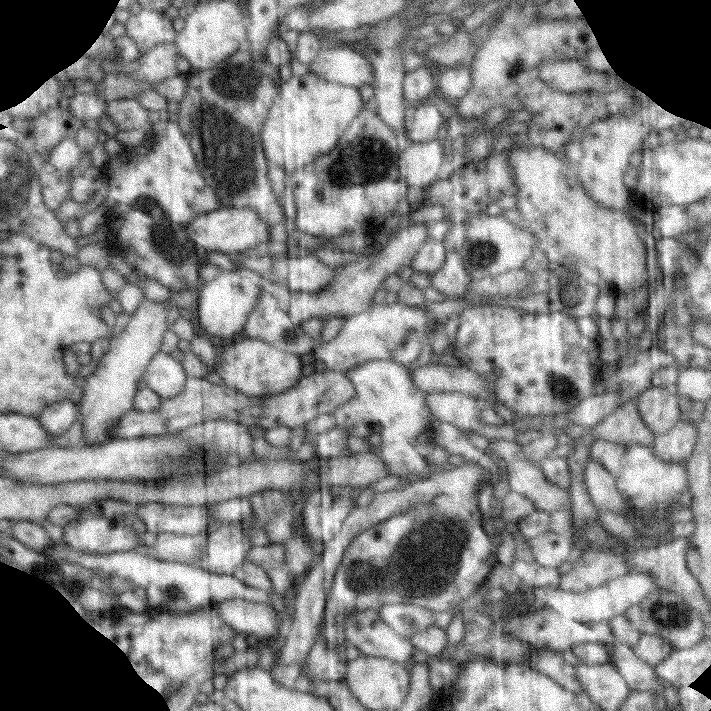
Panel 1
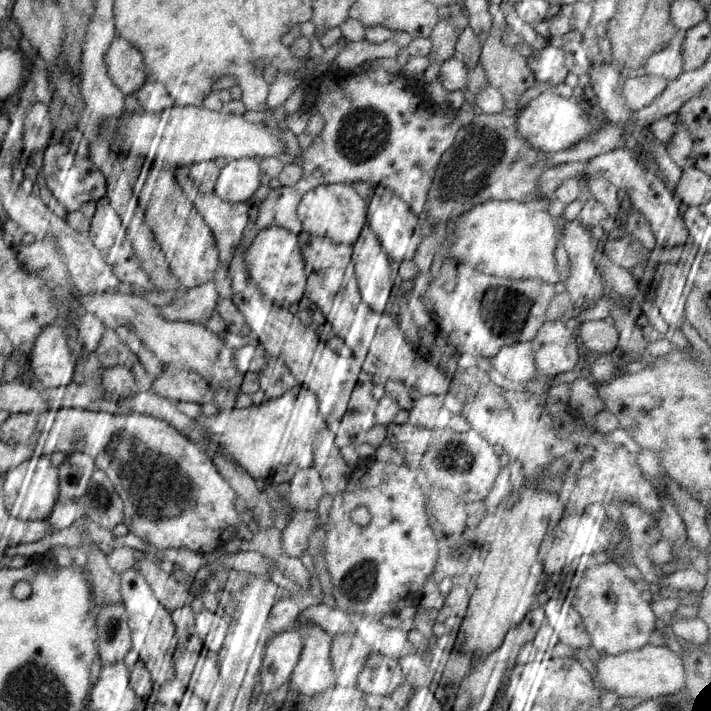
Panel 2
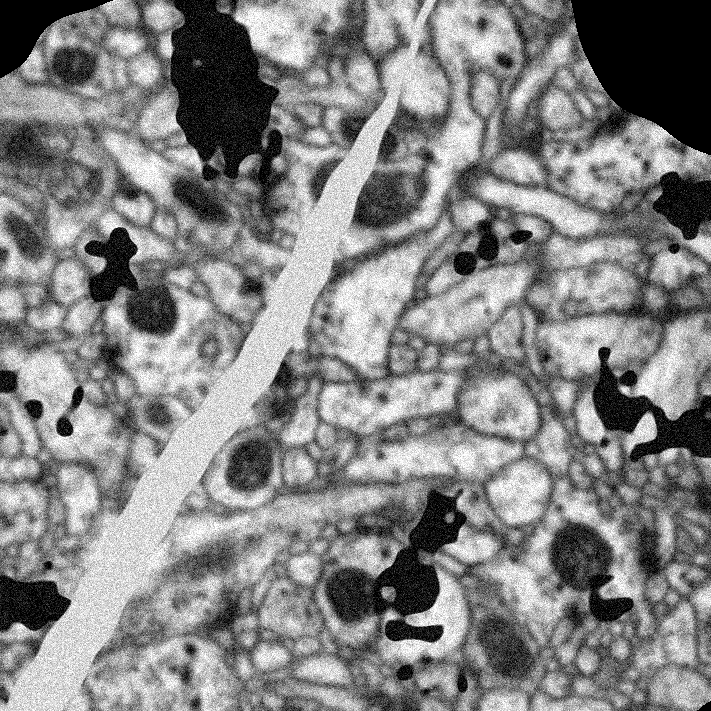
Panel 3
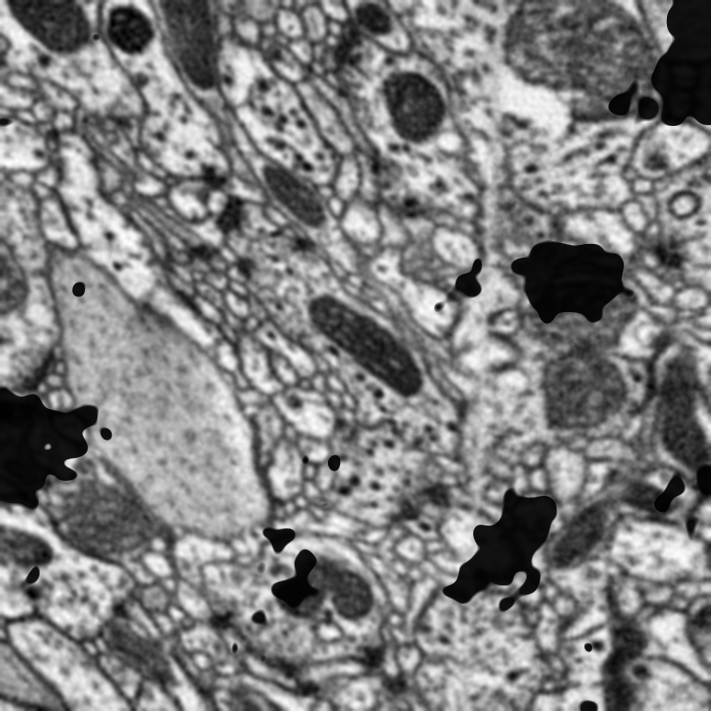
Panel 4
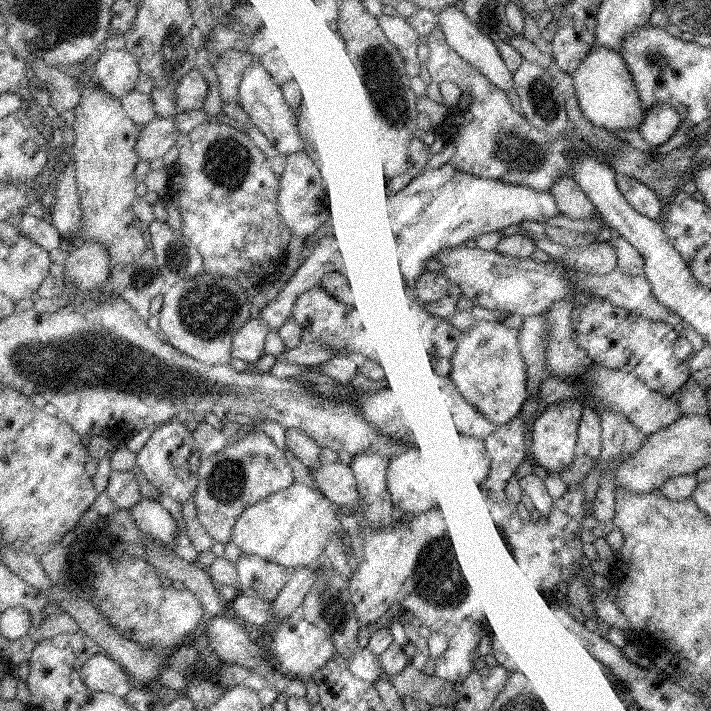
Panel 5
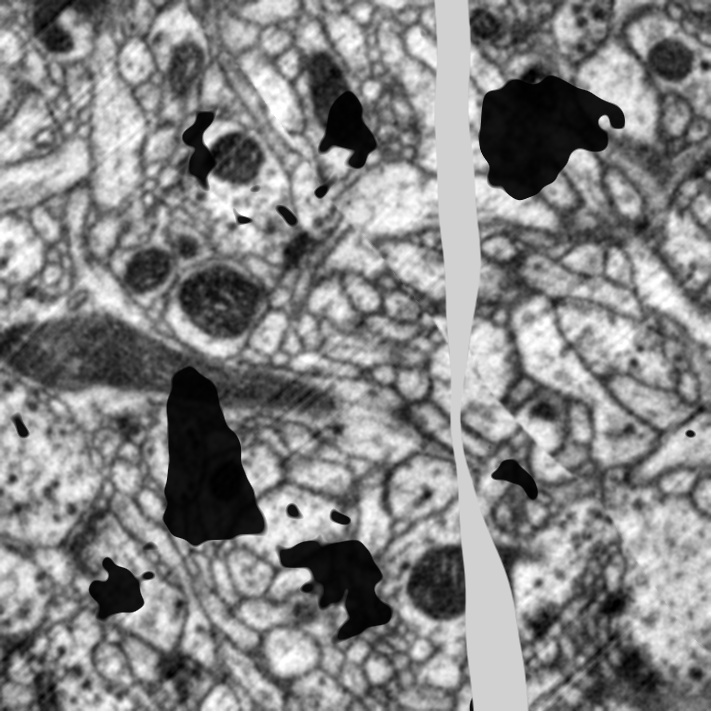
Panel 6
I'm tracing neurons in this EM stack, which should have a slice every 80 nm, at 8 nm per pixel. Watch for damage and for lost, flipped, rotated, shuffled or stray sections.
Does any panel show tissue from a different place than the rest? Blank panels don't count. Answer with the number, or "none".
4

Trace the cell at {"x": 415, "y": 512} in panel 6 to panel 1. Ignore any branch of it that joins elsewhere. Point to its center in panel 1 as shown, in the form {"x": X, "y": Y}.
{"x": 226, "y": 302}

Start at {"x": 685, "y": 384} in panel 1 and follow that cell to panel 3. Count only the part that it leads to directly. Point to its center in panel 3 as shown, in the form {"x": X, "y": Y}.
{"x": 4, "y": 303}

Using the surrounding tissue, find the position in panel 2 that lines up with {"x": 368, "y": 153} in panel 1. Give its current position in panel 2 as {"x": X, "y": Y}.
{"x": 509, "y": 312}

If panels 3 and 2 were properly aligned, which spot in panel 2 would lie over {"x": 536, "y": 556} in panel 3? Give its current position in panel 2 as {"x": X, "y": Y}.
{"x": 384, "y": 171}

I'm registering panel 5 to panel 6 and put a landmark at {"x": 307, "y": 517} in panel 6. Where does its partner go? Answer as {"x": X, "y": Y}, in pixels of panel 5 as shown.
{"x": 314, "y": 514}

